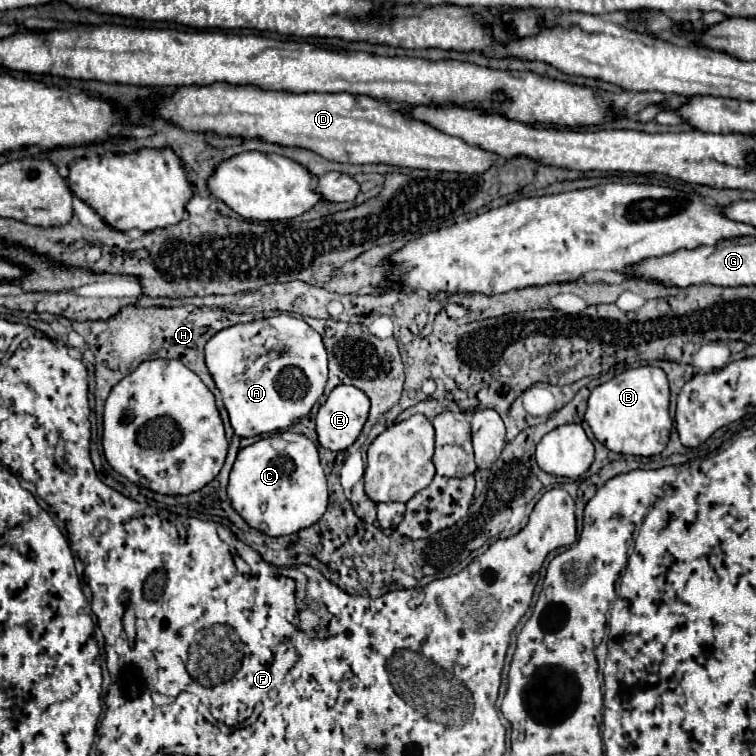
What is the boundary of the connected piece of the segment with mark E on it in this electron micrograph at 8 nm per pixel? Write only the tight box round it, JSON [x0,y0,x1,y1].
[316,384,370,450]

